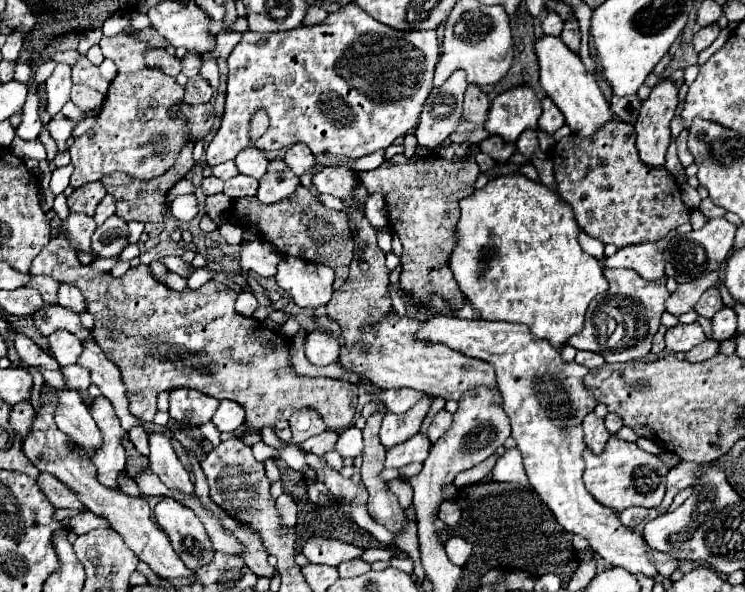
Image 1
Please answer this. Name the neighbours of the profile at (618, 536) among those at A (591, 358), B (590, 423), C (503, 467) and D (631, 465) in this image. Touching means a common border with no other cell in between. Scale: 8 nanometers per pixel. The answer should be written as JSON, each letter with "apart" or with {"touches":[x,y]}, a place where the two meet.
{"A":{"touches":[582,365]},"B":{"touches":[583,428]},"C":{"touches":[523,464]},"D":{"touches":[587,488]}}

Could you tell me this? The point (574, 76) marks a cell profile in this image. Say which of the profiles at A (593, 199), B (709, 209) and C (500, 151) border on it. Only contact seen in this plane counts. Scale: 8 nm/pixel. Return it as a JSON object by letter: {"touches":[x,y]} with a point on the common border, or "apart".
{"A":{"touches":[595,132]},"B":"apart","C":"apart"}

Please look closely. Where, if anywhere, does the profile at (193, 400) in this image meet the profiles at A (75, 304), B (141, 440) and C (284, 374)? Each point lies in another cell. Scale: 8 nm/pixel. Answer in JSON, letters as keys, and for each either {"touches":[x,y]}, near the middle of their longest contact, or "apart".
{"A":"apart","B":"apart","C":{"touches":[198,390]}}

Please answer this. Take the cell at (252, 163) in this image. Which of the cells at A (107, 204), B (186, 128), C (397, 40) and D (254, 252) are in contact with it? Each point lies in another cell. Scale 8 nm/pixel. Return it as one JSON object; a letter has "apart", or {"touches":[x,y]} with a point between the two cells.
{"A":"apart","B":"apart","C":{"touches":[248,147]},"D":"apart"}

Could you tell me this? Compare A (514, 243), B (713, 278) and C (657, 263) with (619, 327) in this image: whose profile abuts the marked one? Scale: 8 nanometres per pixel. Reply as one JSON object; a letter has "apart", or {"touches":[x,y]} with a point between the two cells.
{"A":{"touches":[589,304]},"B":{"touches":[665,302]},"C":{"touches":[644,277]}}

